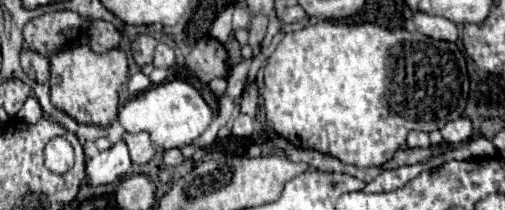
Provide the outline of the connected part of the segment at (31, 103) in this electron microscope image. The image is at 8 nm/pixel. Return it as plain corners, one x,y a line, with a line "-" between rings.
29,96
17,116
19,116
21,120
25,120
27,124
35,124
35,122
43,116
43,110
41,110
41,104
37,102
37,98
35,98
35,96

